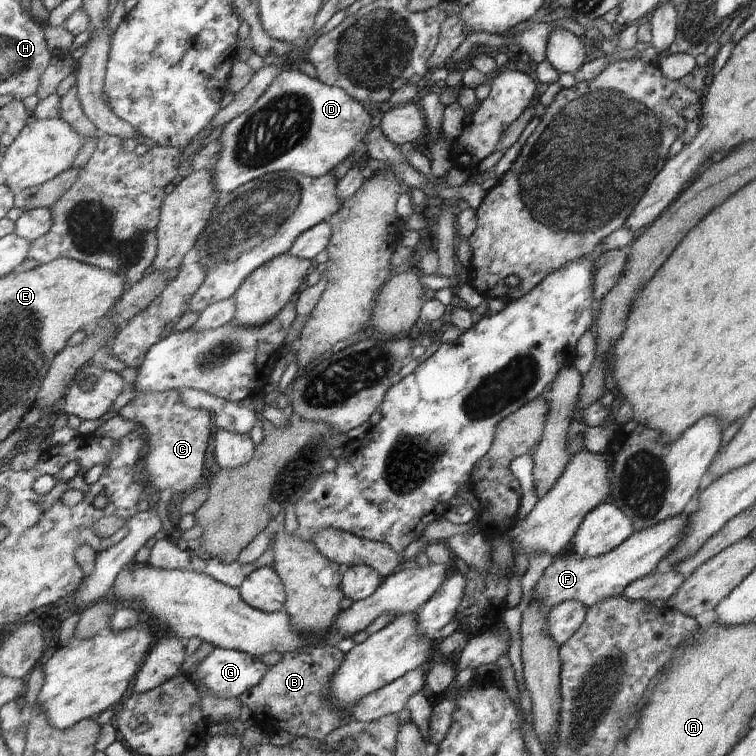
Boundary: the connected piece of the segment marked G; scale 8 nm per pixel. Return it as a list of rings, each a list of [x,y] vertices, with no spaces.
[[[214,647],[198,665],[197,674],[215,696],[239,698],[255,688],[268,670],[267,664],[251,653]]]

